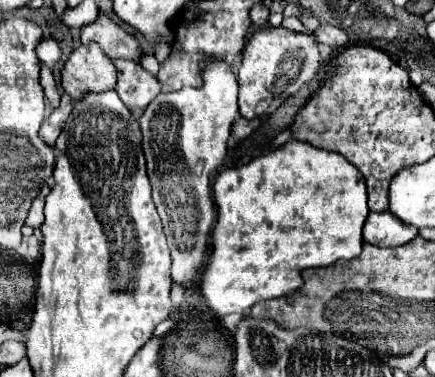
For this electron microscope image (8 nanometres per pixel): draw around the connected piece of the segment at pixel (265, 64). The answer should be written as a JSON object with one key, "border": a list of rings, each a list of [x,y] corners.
{"border":[[[283,26],[259,28],[257,32],[251,34],[249,42],[243,48],[243,62],[241,62],[241,68],[237,74],[237,78],[239,78],[239,114],[243,118],[255,118],[255,116],[261,118],[261,116],[275,112],[289,96],[293,96],[301,86],[311,82],[315,78],[315,74],[319,72],[319,68],[321,68],[321,54],[319,54],[315,36],[309,36],[303,32],[293,32]]]}

